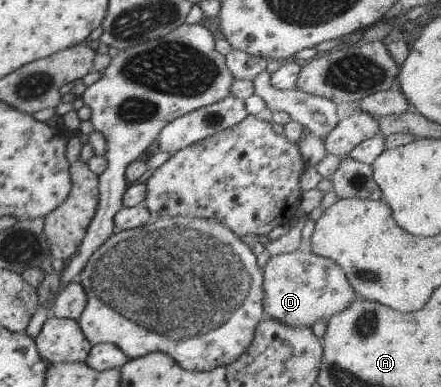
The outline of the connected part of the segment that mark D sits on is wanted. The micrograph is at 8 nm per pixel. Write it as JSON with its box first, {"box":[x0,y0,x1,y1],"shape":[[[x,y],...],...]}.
{"box":[261,251,355,328],"shape":[[[311,251],[281,253],[270,256],[261,269],[262,307],[265,317],[292,328],[310,328],[316,321],[326,323],[333,315],[344,311],[355,299],[343,269],[324,256]]]}

